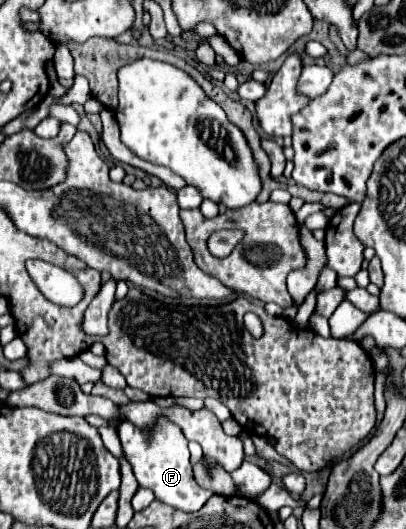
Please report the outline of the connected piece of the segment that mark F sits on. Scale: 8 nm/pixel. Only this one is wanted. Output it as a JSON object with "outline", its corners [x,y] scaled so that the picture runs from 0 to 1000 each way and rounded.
{"outline":[[[389,788],[374,811],[345,811],[320,796],[300,796],[286,811],[300,834],[305,864],[320,871],[345,921],[374,924],[389,947],[424,955],[443,966],[478,970],[493,966],[522,936],[532,936],[532,928],[502,924],[483,913],[473,875],[468,875],[463,830],[453,826],[448,811],[424,796],[414,796],[409,788]]]}

